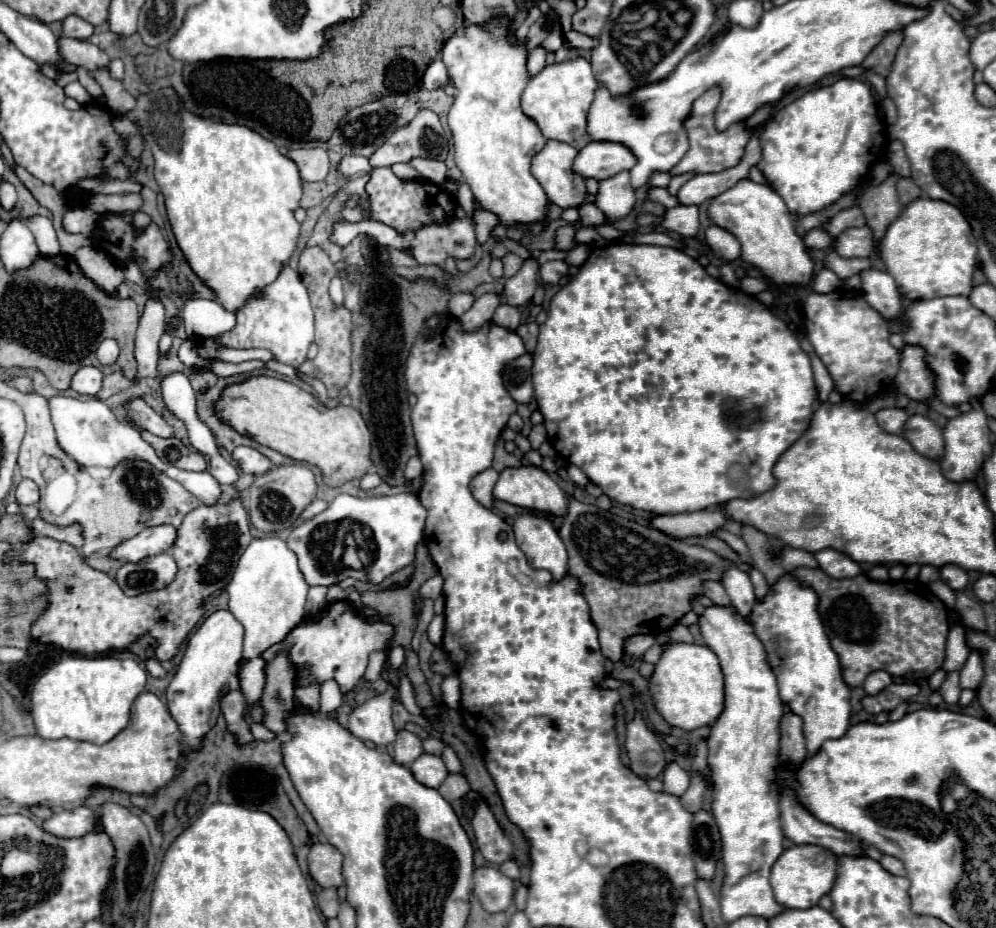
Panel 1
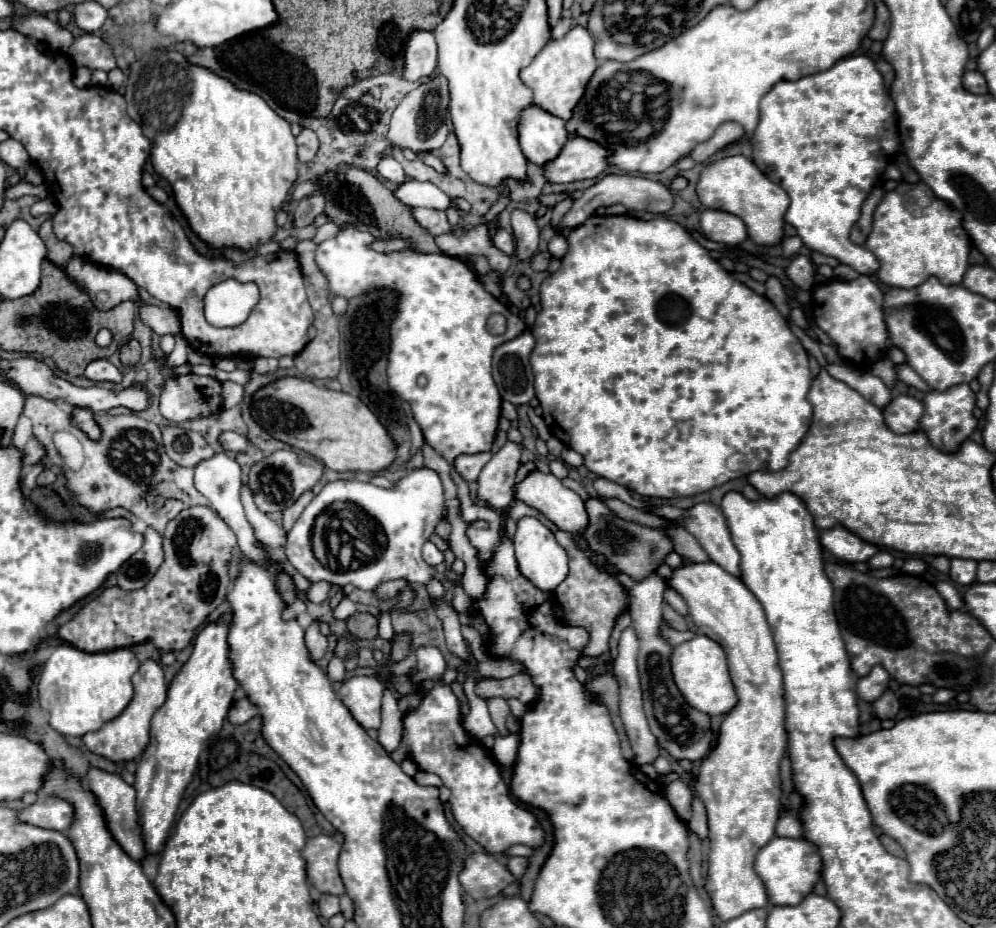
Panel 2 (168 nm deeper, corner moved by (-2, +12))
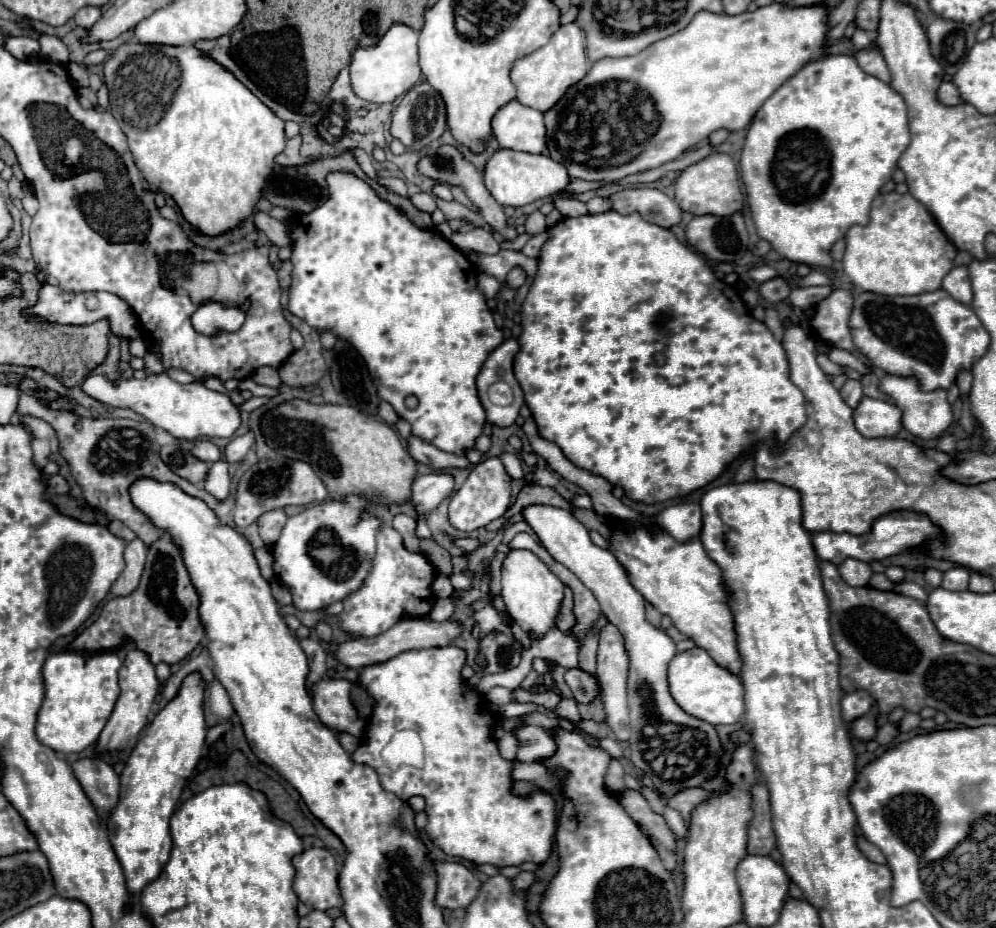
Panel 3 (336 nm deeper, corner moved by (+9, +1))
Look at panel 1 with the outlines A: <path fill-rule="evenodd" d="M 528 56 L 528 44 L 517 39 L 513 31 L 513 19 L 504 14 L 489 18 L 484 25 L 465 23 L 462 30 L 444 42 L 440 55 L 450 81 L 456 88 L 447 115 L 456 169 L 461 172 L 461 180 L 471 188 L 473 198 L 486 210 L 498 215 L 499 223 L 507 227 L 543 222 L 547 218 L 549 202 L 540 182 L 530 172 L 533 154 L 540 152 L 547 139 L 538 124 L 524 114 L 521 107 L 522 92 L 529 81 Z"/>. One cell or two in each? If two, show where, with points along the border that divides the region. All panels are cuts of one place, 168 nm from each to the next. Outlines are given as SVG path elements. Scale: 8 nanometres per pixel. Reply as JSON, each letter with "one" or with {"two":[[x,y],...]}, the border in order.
{"A":"one"}

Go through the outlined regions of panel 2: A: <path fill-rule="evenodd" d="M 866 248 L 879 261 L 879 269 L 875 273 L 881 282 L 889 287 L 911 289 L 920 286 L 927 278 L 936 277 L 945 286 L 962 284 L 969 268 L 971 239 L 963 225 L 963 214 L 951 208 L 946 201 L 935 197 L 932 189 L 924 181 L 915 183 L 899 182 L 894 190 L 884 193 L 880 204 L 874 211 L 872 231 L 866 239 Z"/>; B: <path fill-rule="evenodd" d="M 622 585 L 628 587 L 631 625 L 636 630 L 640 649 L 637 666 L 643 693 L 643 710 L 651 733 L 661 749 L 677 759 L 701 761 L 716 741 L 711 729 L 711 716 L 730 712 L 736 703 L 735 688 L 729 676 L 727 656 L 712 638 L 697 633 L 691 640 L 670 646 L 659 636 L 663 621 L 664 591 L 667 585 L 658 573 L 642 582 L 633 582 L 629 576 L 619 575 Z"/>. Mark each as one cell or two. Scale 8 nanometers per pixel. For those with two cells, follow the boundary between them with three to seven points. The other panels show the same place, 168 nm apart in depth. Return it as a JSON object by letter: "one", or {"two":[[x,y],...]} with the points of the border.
{"A":"one","B":{"two":[[673,646],[669,655],[669,662],[672,679],[677,690],[688,704],[710,716]]}}

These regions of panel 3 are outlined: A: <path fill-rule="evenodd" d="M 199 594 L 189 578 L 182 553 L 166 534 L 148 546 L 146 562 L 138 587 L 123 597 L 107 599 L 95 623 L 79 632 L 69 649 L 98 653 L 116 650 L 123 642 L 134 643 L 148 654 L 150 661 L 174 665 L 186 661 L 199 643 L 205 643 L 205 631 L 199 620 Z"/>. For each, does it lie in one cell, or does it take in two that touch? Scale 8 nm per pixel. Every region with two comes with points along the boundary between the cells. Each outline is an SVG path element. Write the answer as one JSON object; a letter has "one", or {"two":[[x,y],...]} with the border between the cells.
{"A":"one"}

